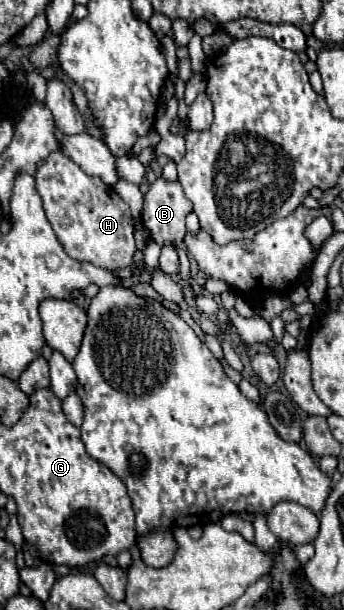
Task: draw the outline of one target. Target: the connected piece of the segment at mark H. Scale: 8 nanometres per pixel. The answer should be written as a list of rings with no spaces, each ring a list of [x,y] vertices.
[[[59,150],[51,152],[35,172],[37,192],[43,200],[43,210],[47,220],[63,246],[63,250],[81,262],[91,262],[95,266],[117,270],[125,268],[135,252],[135,238],[133,238],[133,216],[129,204],[107,186],[105,182],[95,176],[87,176],[73,160],[63,156]]]

